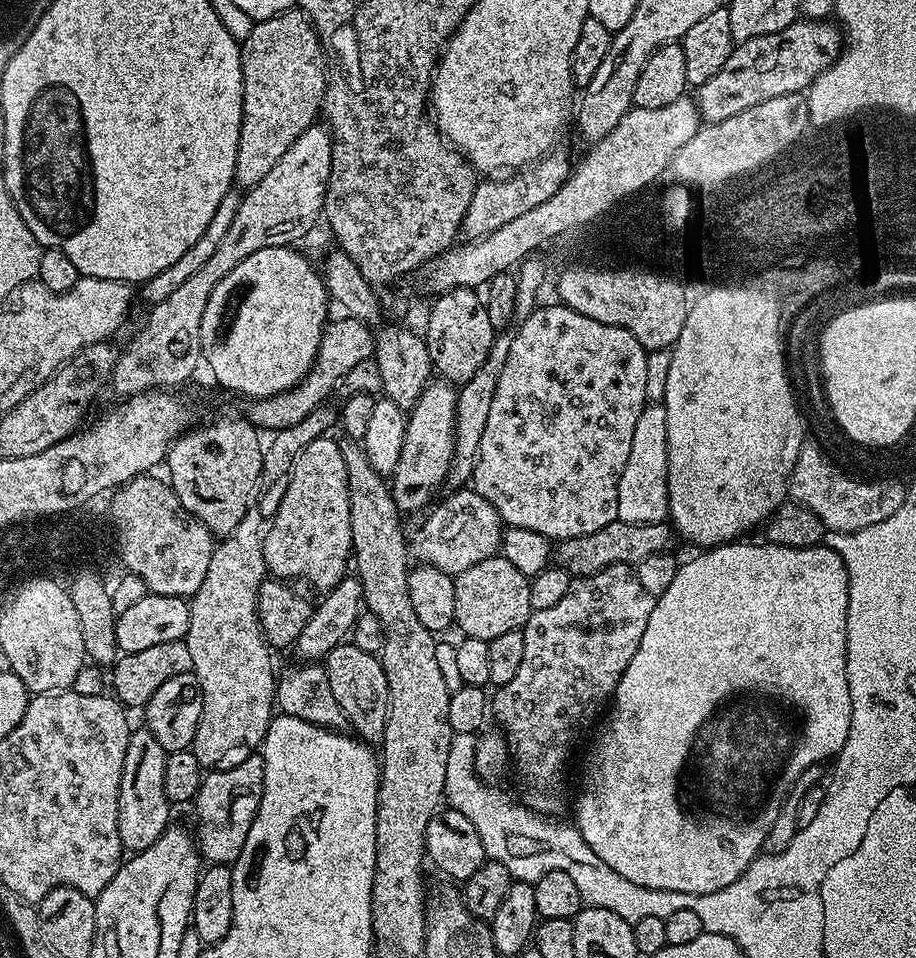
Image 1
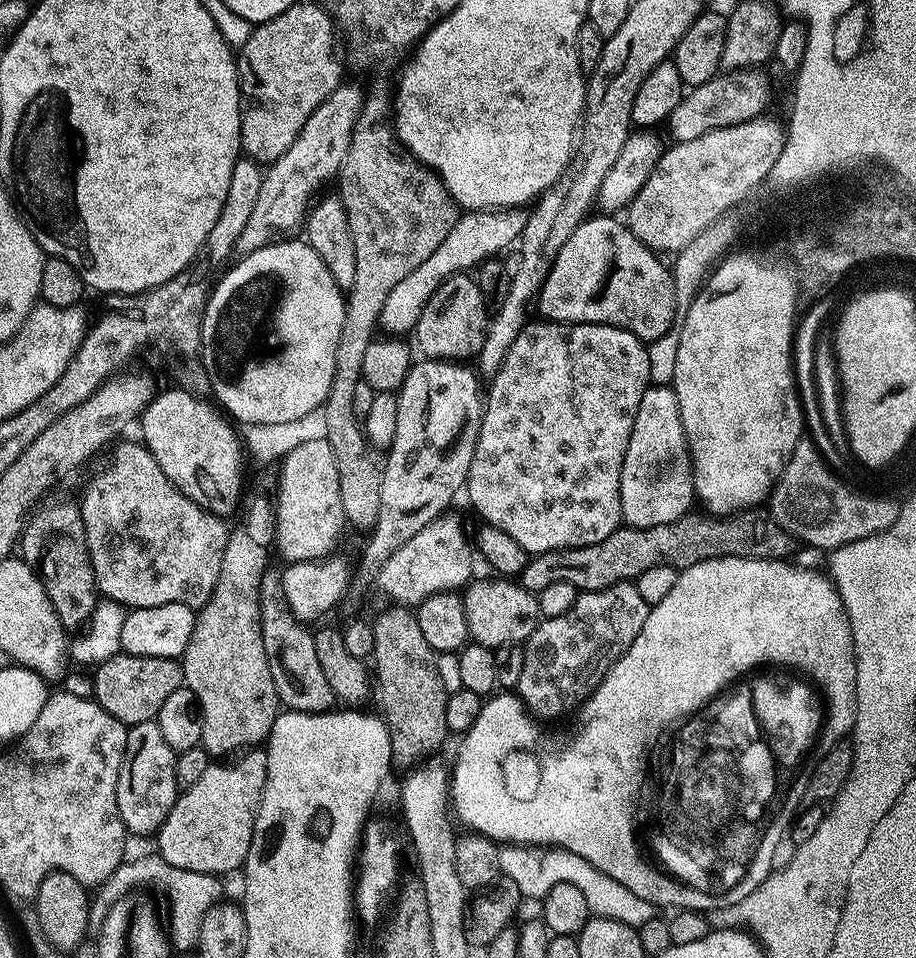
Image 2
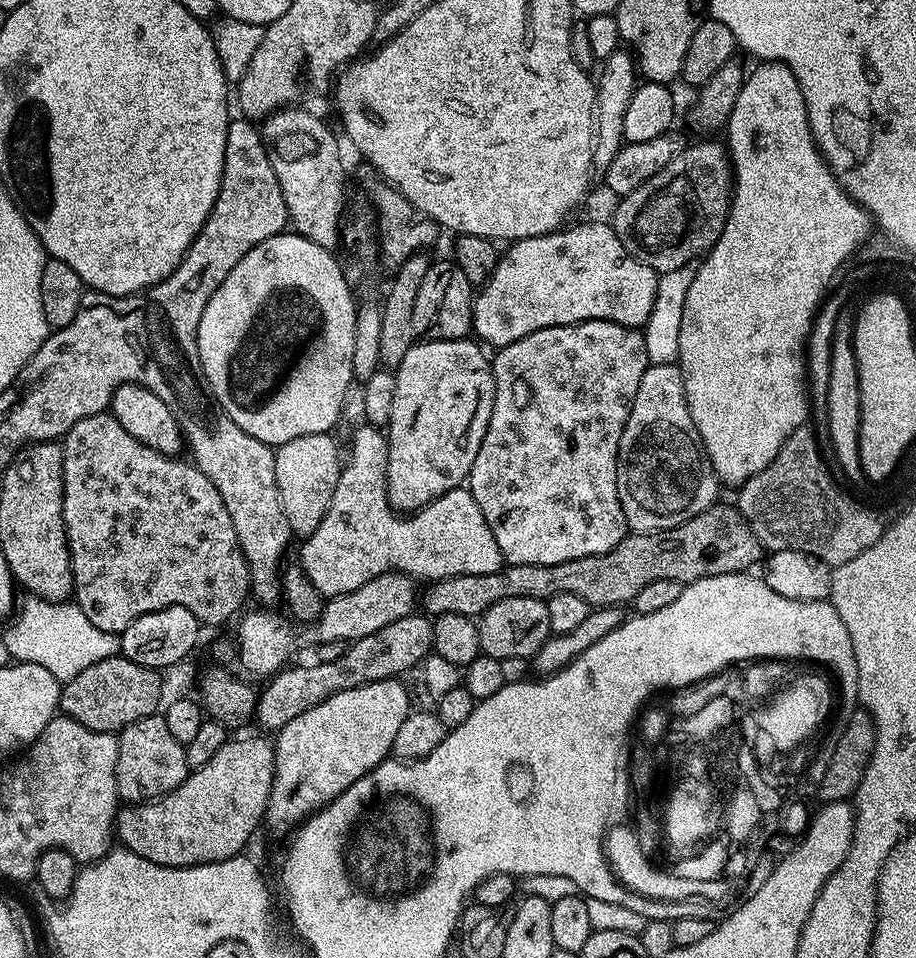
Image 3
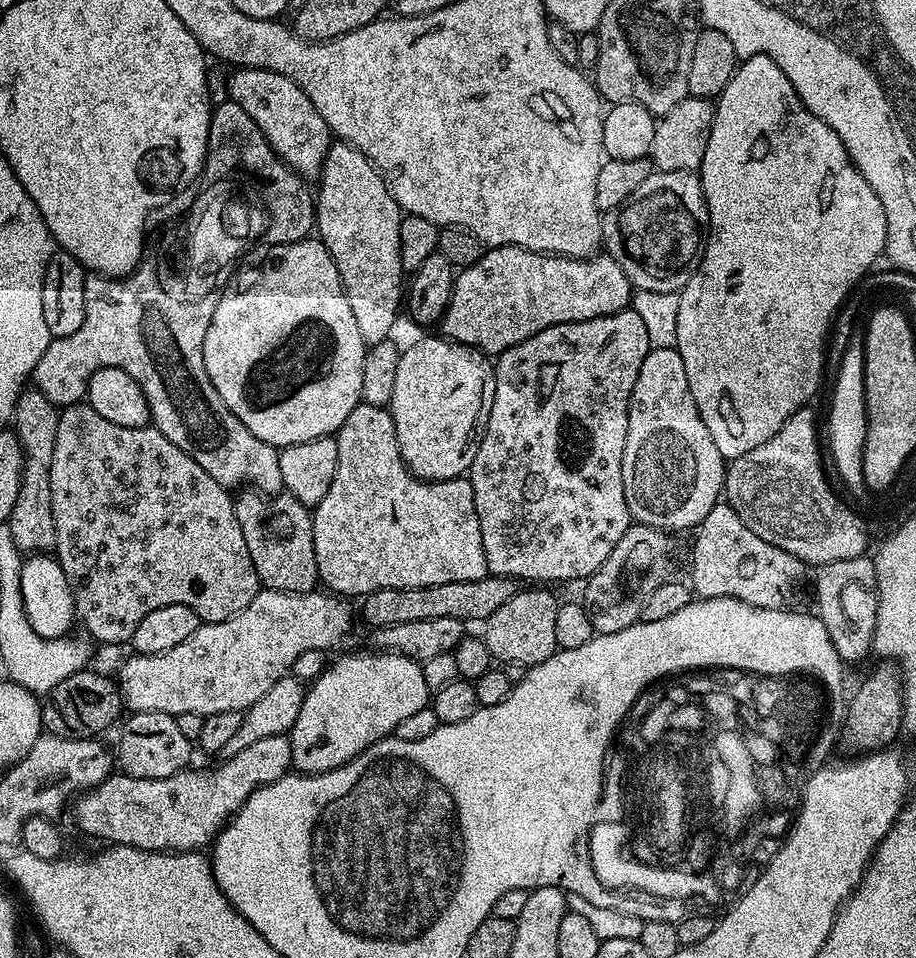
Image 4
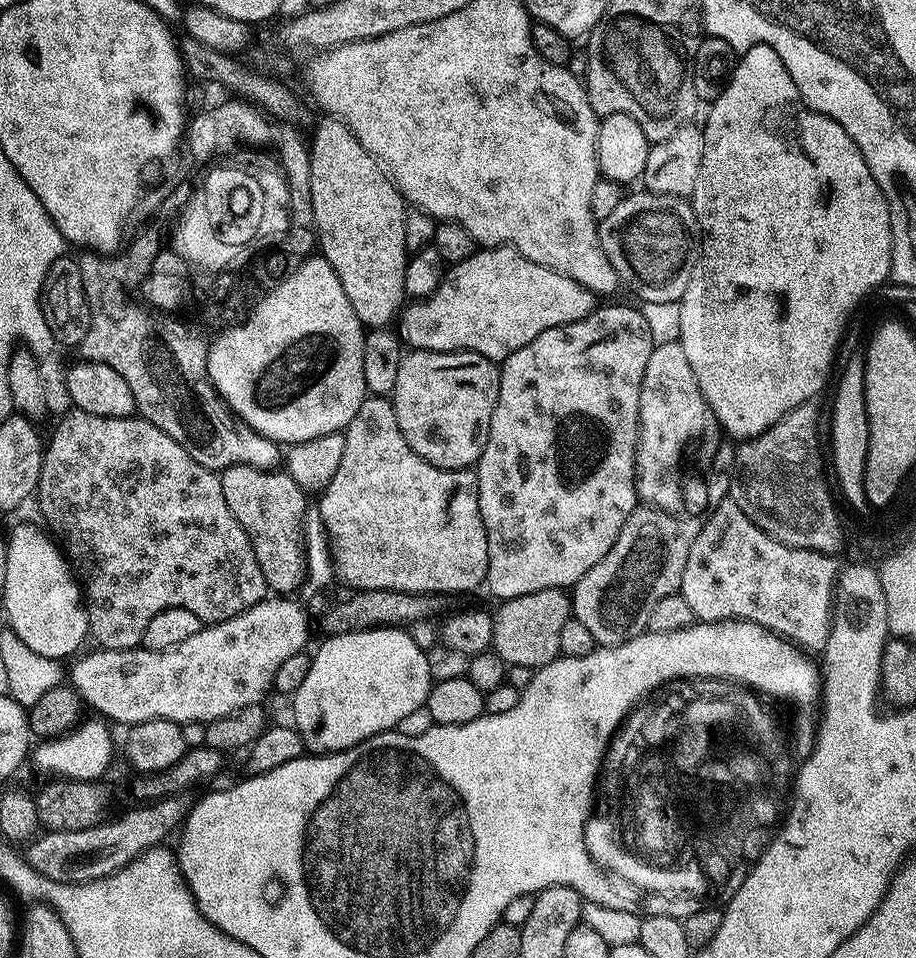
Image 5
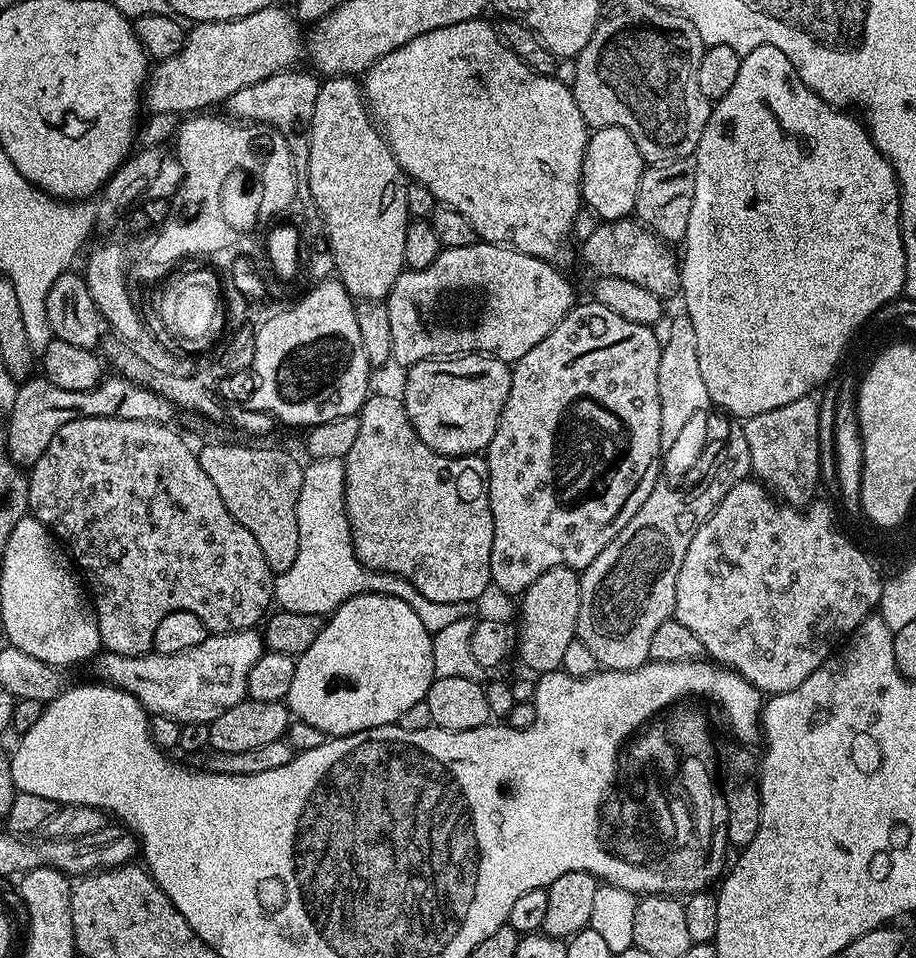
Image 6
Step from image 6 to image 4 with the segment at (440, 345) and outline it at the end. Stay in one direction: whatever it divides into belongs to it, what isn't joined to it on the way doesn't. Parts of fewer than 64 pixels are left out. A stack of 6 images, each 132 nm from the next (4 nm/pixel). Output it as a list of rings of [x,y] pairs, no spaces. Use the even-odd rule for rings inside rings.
[[[511,246],[488,248],[477,264],[459,269],[453,279],[452,297],[442,321],[443,335],[458,344],[479,348],[485,354],[499,354],[555,324],[582,322],[625,311],[633,299],[633,293],[633,286],[626,278],[622,266],[618,266],[618,262],[614,262],[614,258],[607,254],[577,258],[531,252],[528,248]]]

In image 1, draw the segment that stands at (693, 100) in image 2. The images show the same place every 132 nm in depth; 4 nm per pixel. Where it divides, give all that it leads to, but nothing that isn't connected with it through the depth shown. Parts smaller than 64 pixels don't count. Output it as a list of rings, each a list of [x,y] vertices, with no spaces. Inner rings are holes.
[[[798,18],[790,26],[786,26],[786,30],[778,30],[778,34],[762,34],[758,38],[736,44],[730,58],[726,58],[726,66],[722,66],[722,70],[718,70],[718,74],[714,74],[710,82],[695,89],[696,111],[700,113],[701,121],[717,124],[726,118],[734,118],[734,114],[742,114],[742,110],[750,110],[750,106],[758,106],[758,102],[767,102],[768,99],[778,98],[782,94],[803,93],[841,54],[841,29],[835,23],[828,23],[832,22],[827,19]]]

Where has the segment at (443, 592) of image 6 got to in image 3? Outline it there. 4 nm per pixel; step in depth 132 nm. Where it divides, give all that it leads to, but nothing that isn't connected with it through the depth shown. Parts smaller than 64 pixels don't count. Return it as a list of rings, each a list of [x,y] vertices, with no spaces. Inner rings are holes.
[[[364,422],[361,425],[352,432],[352,445],[346,448],[346,463],[340,469],[338,486],[334,486],[334,498],[330,498],[326,518],[322,518],[318,530],[303,537],[301,543],[304,545],[300,548],[298,563],[320,596],[331,598],[350,594],[358,590],[358,586],[366,586],[366,582],[387,572],[431,582],[462,574],[494,574],[504,567],[502,550],[498,550],[498,542],[494,542],[494,534],[490,526],[486,526],[486,518],[482,518],[482,510],[478,510],[478,502],[474,502],[474,494],[467,487],[450,490],[416,512],[397,512],[388,501],[387,435],[375,424]]]

